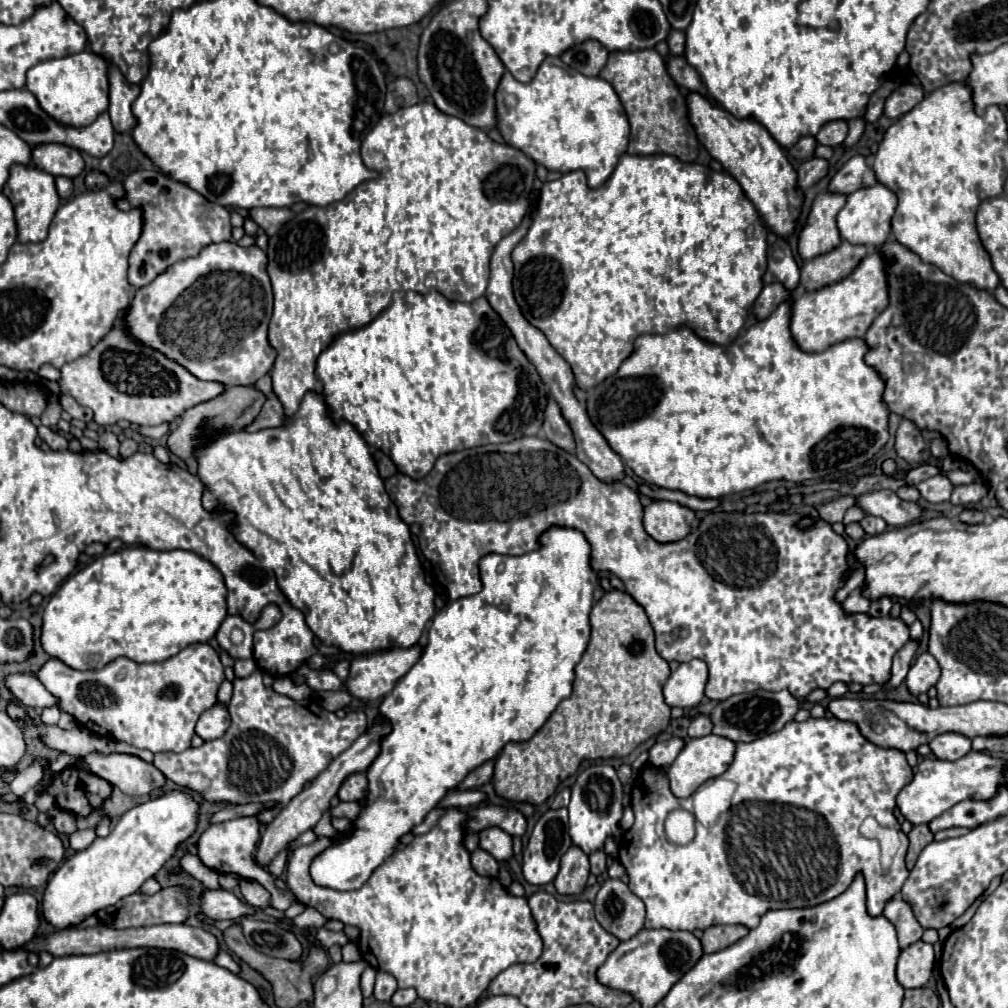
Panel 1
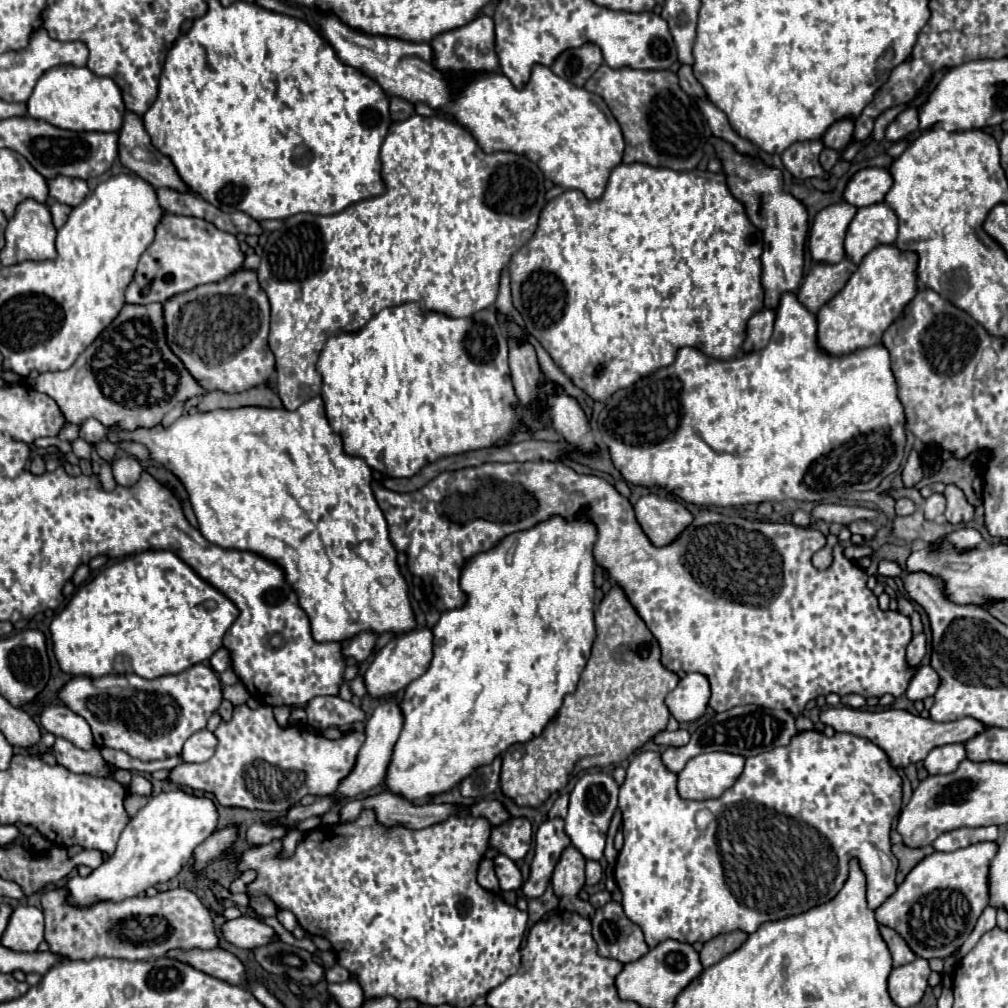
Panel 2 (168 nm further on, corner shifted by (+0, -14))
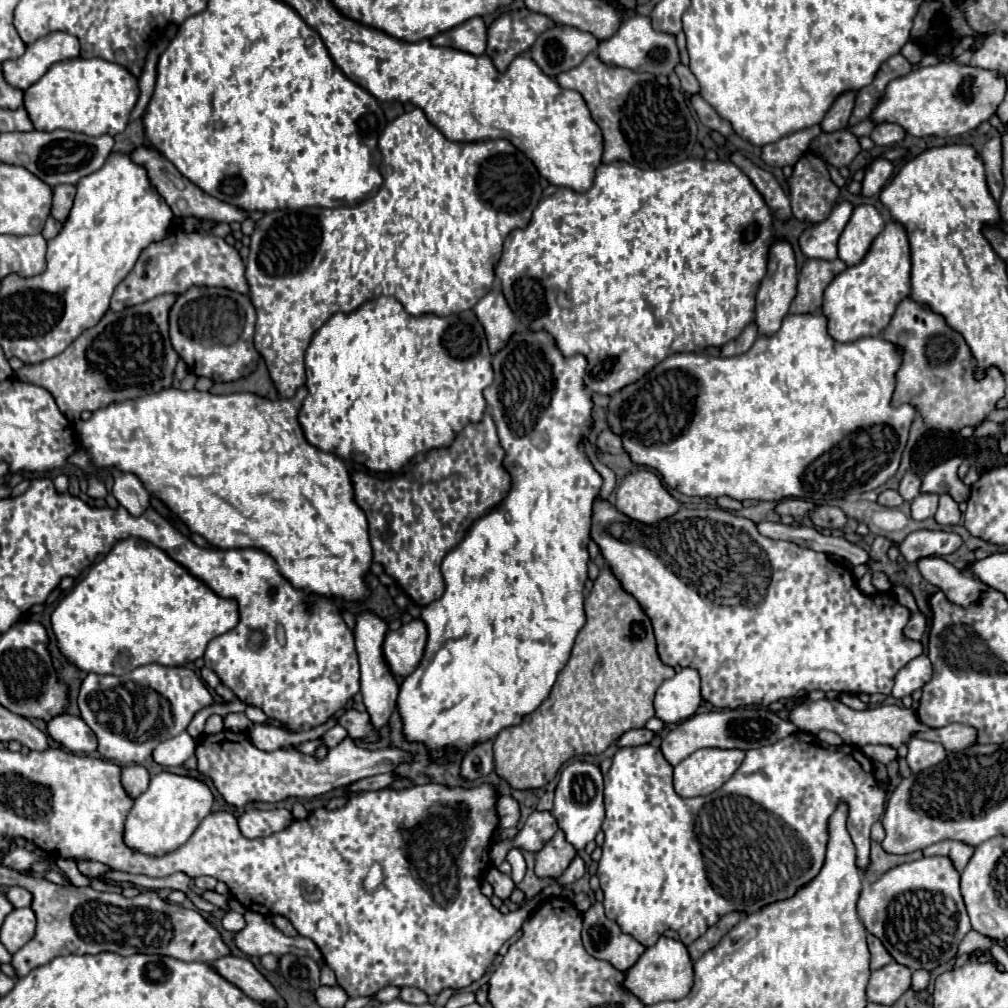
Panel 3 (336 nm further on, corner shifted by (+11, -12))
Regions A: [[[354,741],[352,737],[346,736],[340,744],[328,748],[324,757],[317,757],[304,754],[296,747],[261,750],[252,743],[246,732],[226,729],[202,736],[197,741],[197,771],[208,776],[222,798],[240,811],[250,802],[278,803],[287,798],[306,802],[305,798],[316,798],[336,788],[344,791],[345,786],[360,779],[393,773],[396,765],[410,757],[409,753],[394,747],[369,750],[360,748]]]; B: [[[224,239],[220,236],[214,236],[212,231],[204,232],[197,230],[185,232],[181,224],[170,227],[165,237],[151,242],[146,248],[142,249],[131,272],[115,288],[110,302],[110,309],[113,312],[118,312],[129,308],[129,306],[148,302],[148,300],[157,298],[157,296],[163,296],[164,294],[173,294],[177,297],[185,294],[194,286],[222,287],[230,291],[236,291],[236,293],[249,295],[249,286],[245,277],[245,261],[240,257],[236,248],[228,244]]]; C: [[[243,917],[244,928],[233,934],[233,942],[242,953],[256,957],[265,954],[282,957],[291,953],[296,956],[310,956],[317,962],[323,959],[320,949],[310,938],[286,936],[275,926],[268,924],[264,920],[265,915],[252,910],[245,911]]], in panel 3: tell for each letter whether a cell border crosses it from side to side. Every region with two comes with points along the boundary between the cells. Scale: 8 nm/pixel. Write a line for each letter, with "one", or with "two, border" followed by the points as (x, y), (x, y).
A: one
B: one
C: one

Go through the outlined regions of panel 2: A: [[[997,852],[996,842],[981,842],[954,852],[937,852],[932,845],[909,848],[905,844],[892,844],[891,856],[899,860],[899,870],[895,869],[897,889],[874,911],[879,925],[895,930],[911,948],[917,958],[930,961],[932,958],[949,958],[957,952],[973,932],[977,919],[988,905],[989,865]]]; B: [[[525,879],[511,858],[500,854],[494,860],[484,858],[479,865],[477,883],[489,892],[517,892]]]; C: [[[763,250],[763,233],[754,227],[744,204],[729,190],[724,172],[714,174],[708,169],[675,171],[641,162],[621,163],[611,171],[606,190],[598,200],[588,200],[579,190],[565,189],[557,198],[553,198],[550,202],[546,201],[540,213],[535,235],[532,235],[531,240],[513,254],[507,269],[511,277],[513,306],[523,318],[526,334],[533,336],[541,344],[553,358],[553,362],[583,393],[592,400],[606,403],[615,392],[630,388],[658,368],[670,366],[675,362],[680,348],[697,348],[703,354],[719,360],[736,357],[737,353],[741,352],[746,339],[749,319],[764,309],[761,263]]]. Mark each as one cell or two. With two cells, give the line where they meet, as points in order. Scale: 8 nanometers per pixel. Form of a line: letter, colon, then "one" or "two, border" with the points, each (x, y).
A: two, border (934, 851), (919, 861), (898, 885)
B: two, border (494, 860), (494, 872), (501, 892)
C: one

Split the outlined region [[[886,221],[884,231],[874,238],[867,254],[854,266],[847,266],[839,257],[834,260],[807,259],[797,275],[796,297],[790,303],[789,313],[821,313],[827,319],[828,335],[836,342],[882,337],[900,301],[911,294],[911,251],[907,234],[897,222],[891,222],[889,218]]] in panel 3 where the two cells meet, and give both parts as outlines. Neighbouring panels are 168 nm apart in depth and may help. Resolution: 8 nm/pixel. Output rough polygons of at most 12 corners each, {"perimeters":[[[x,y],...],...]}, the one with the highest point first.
{"perimeters":[[[886,219],[834,277],[821,314],[836,342],[882,337],[911,294],[911,251]],[[807,259],[790,314],[821,313],[826,288],[847,267]]]}

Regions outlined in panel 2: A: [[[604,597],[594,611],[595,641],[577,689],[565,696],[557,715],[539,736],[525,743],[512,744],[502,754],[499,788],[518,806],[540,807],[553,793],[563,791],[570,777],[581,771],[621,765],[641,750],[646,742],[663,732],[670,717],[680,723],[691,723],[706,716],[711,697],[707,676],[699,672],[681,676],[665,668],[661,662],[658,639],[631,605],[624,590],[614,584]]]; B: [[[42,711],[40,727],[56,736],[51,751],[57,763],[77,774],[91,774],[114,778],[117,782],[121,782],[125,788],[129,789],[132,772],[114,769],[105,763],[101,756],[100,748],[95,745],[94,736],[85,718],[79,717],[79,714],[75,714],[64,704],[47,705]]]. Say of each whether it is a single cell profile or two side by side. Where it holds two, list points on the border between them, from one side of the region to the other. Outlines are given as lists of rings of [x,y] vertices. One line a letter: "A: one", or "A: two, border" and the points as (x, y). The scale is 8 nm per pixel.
A: two, border (681, 676), (676, 685), (664, 697), (663, 701), (670, 716)
B: two, border (56, 737), (64, 737), (85, 750), (96, 747)

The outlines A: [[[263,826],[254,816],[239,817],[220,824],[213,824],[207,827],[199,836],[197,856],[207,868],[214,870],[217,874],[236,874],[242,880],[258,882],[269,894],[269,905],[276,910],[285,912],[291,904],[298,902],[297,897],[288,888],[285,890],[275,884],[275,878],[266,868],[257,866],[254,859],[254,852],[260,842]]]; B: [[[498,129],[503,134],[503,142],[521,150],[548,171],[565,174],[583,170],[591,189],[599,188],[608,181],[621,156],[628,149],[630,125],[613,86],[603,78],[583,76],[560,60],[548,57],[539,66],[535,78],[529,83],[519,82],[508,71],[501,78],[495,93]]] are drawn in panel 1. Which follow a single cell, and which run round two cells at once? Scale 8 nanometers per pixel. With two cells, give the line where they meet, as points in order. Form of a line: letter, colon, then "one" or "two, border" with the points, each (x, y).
A: one
B: one

